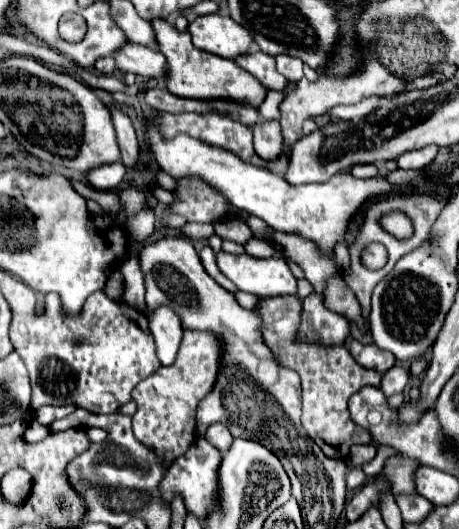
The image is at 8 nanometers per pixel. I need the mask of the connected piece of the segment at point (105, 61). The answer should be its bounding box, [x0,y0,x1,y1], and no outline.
[94,56,116,74]

